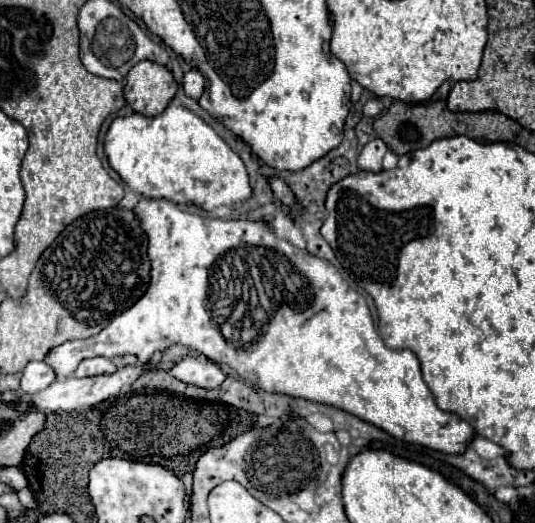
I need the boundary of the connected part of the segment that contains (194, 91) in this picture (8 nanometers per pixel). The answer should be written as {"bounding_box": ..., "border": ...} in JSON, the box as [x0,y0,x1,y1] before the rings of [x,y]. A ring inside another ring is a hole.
{"bounding_box":[183,70,205,98],"border":[[[191,70],[185,74],[185,80],[183,80],[183,88],[185,88],[185,94],[189,98],[201,98],[203,94],[203,88],[205,88],[205,78],[199,70]]]}

